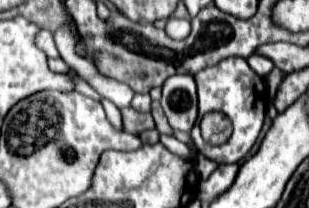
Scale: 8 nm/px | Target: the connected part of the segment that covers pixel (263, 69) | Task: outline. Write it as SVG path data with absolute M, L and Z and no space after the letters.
M252 55L252 57L248 57L248 65L260 75L260 77L266 77L270 71L272 71L272 61L268 61L266 57L260 57L260 55Z

